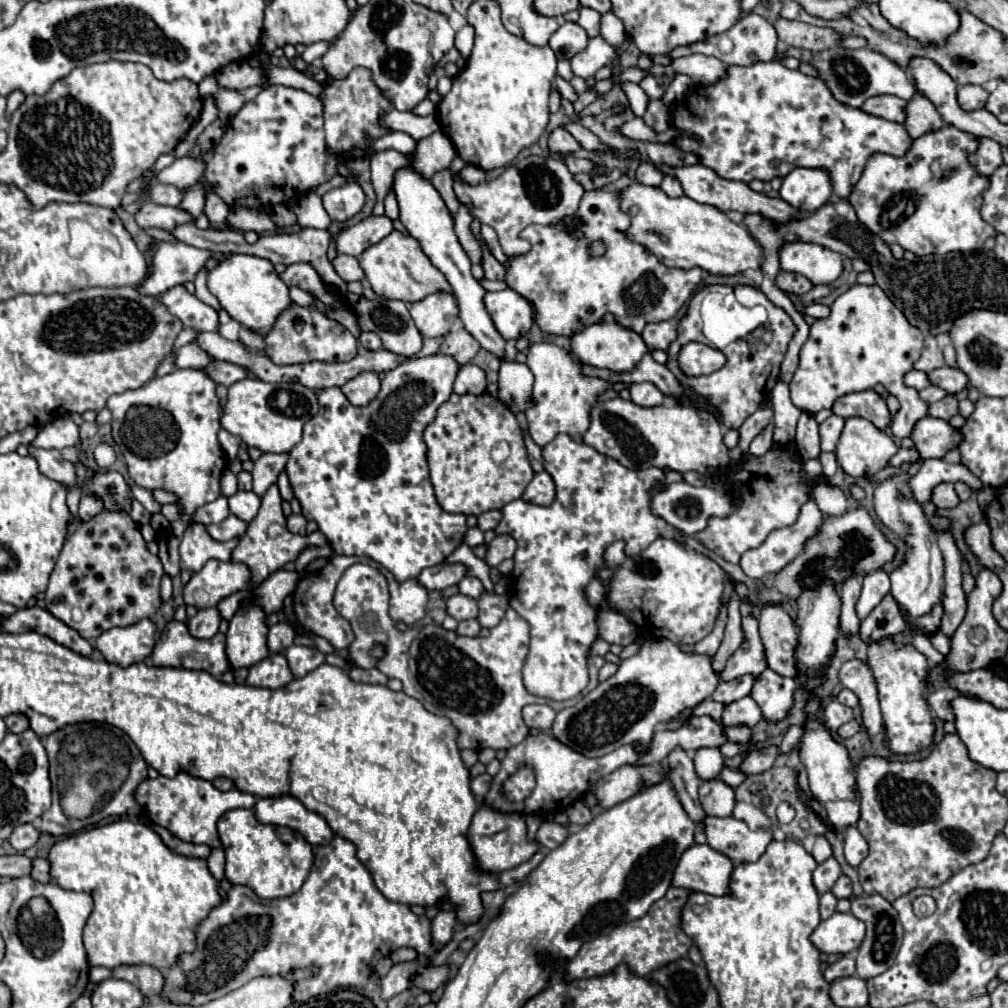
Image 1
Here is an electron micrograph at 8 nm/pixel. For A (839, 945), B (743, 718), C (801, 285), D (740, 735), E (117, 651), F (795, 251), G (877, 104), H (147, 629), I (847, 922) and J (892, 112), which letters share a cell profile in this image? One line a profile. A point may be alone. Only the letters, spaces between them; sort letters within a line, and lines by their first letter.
A I
B
C
D
E H
F
G J

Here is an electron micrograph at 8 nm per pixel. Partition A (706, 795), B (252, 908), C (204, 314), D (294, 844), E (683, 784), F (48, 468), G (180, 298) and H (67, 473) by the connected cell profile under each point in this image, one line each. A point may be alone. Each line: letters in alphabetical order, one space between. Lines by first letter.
A
B
C G
D
E
F H

